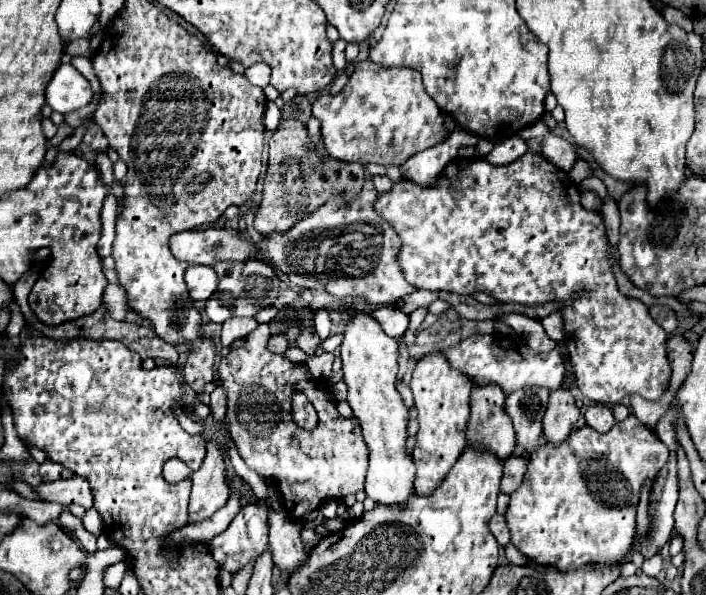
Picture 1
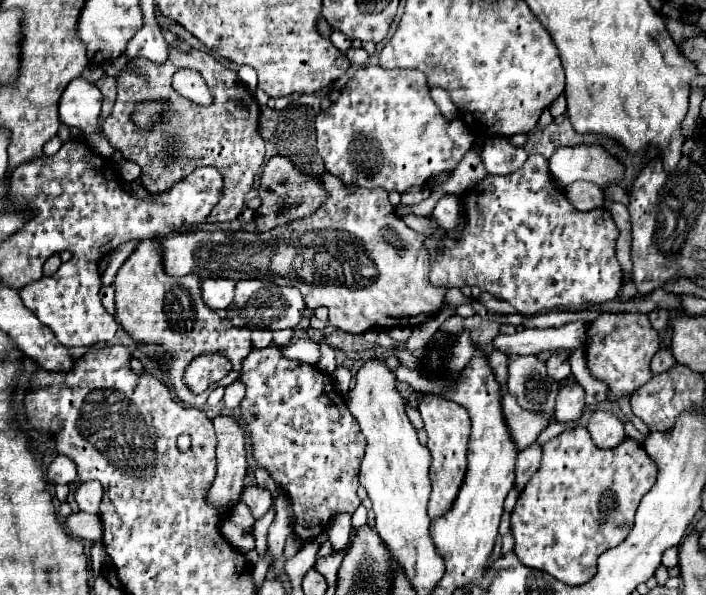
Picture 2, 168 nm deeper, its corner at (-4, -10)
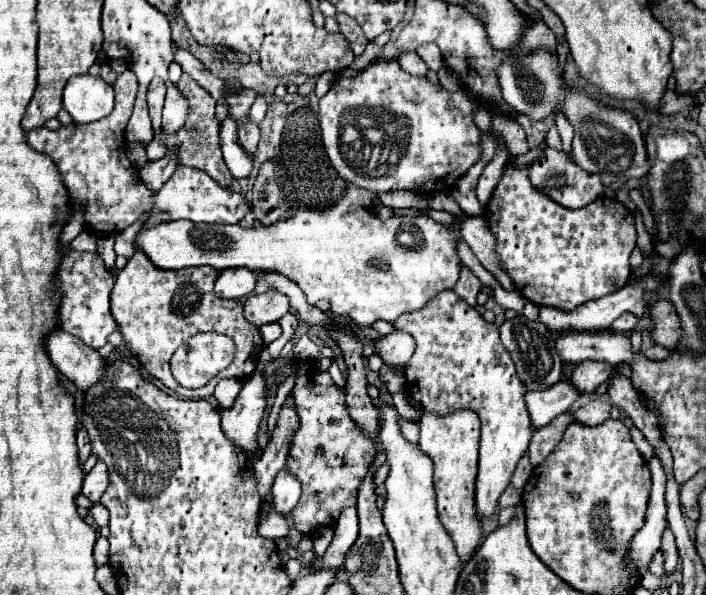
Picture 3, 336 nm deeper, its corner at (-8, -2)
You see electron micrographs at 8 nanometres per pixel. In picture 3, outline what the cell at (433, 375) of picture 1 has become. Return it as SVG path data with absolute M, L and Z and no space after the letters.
M456 410L452 414L424 412L420 418L418 444L434 458L434 490L438 496L438 518L452 536L458 556L468 562L480 544L482 526L474 510L474 480L478 464L480 420L472 410Z

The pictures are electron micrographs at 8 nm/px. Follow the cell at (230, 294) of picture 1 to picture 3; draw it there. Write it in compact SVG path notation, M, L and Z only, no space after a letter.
M266 290L262 294L250 294L244 302L244 316L256 326L278 322L290 312L290 300L278 290Z

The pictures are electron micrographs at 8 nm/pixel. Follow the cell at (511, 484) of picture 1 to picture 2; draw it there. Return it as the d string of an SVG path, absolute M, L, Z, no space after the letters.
M534 442L532 446L528 446L526 450L518 454L518 460L516 460L516 488L518 490L522 490L526 482L532 478L532 474L538 470L540 458L542 458L542 446L538 442Z

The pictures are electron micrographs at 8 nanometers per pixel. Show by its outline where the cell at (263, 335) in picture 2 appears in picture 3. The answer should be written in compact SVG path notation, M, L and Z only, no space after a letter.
M278 322L266 324L266 326L262 326L262 328L260 328L260 332L262 332L264 342L266 342L266 344L270 344L272 340L276 340L276 338L280 336L280 324L278 324Z

